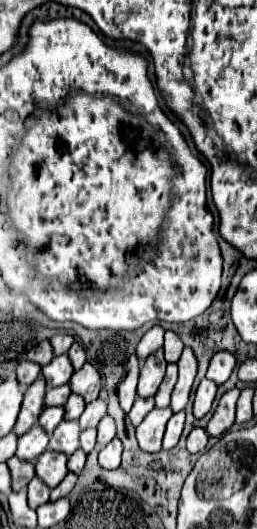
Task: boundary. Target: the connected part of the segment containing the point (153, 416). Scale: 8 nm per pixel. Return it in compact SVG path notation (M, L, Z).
M153 408L145 420L137 426L137 440L141 450L145 452L159 452L161 450L161 440L165 434L165 426L169 422L169 418L173 416L171 408Z

